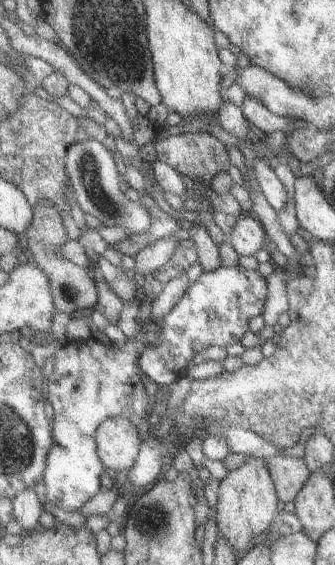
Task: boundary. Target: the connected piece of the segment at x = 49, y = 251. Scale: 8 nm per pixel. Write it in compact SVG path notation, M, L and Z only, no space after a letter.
M45 200L45 202L34 206L34 209L36 210L34 223L27 231L29 237L28 250L36 263L41 264L51 278L57 306L56 312L71 315L79 312L79 310L89 310L89 308L97 307L99 288L97 288L95 274L78 266L75 262L67 260L65 256L57 254L57 248L71 240L65 224L63 224L63 216L61 216L59 208L55 204L51 204L49 200Z

